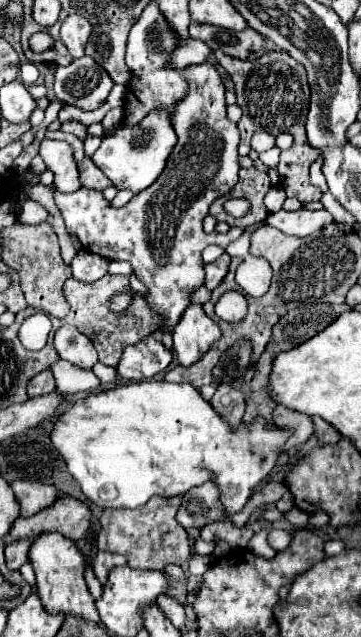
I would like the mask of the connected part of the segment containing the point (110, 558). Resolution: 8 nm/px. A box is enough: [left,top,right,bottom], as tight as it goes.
[93,550,127,584]

